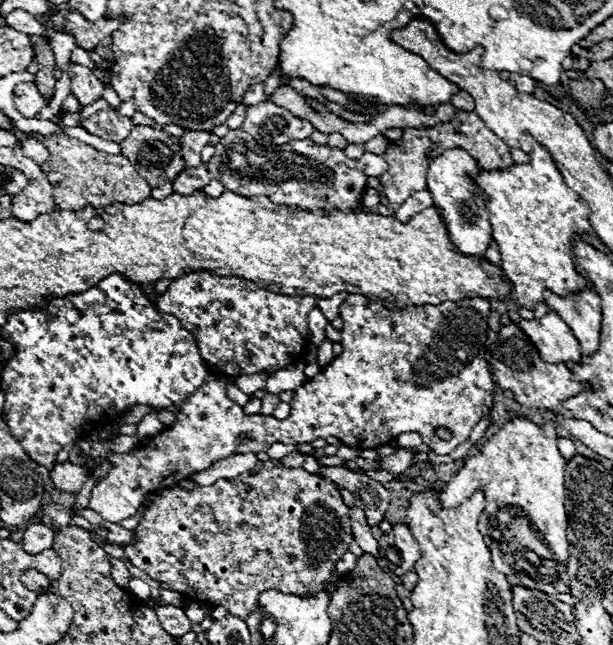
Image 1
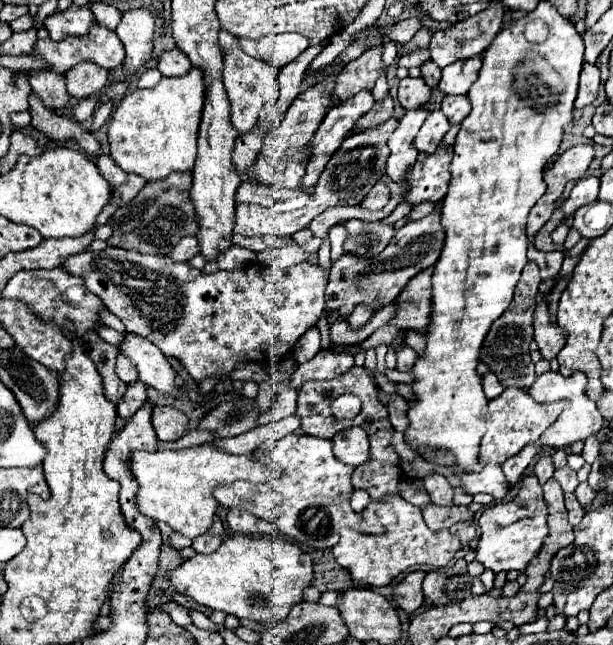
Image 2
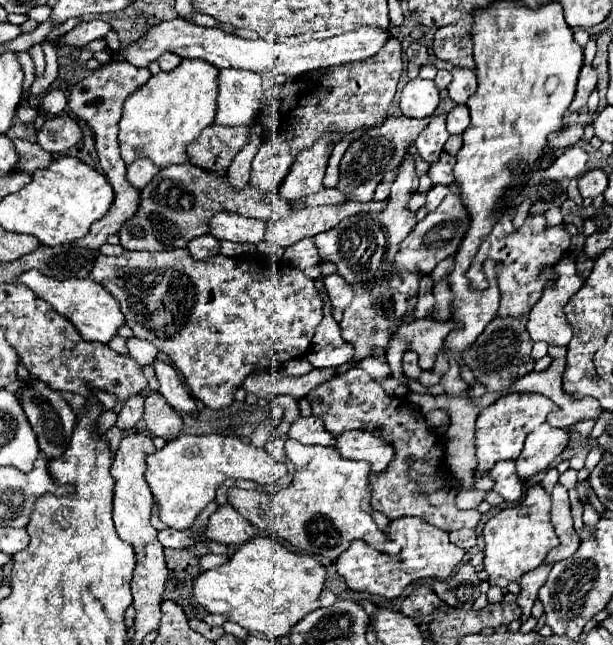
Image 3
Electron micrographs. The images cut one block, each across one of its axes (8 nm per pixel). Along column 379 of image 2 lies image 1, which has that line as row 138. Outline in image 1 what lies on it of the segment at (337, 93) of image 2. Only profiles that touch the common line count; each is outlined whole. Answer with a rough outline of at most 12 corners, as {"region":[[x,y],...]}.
{"region":[[50,134],[42,166],[60,210],[144,202],[152,186],[122,154]]}

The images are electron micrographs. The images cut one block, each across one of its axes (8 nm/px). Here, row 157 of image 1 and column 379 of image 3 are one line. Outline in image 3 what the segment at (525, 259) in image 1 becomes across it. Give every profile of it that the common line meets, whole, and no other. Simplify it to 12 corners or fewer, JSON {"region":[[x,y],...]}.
{"region":[[286,440],[296,474],[270,496],[228,488],[252,524],[314,556],[356,538],[372,520],[368,462]]}

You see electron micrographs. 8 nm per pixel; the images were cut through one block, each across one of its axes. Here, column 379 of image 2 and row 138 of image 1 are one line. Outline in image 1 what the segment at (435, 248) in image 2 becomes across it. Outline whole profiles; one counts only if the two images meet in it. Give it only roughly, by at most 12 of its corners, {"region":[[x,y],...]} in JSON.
{"region":[[274,102],[248,108],[242,130],[264,146],[316,128]]}

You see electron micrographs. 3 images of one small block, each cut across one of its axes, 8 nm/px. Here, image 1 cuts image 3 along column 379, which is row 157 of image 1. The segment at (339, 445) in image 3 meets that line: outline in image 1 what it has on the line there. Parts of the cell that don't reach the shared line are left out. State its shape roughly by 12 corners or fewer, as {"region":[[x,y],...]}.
{"region":[[448,148],[430,164],[428,190],[444,210],[454,246],[486,252],[484,198],[466,172],[476,160]]}

